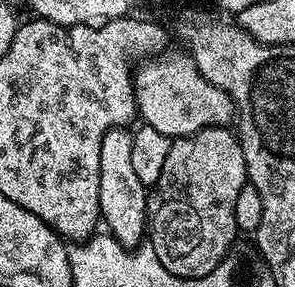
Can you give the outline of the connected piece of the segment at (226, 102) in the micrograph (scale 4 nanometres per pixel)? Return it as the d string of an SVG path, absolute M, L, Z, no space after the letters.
M173 50L152 56L136 68L133 76L133 96L137 99L137 113L144 126L159 129L159 133L170 137L180 137L194 135L204 127L232 124L235 108L229 92L211 85L211 81L207 81L203 73L199 73L188 54Z

